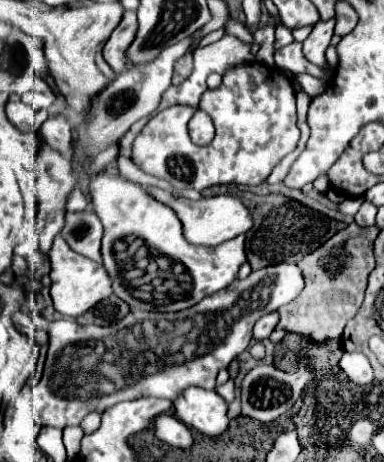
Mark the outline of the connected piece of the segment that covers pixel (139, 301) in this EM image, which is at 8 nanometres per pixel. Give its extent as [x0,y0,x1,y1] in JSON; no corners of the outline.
[89,165,245,313]

